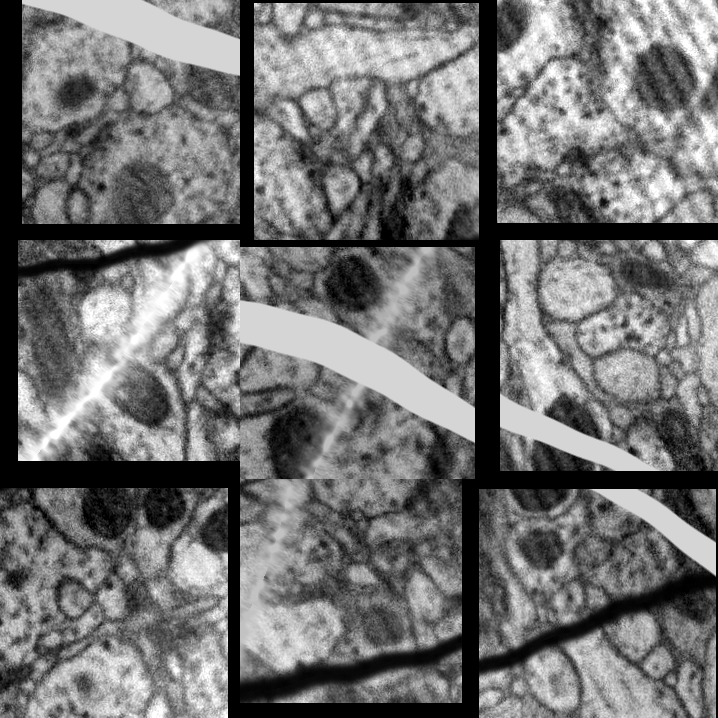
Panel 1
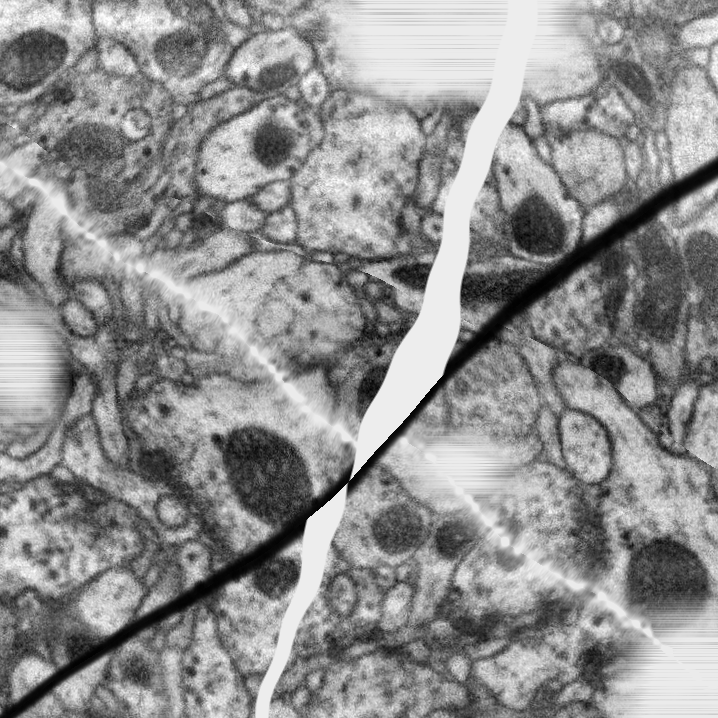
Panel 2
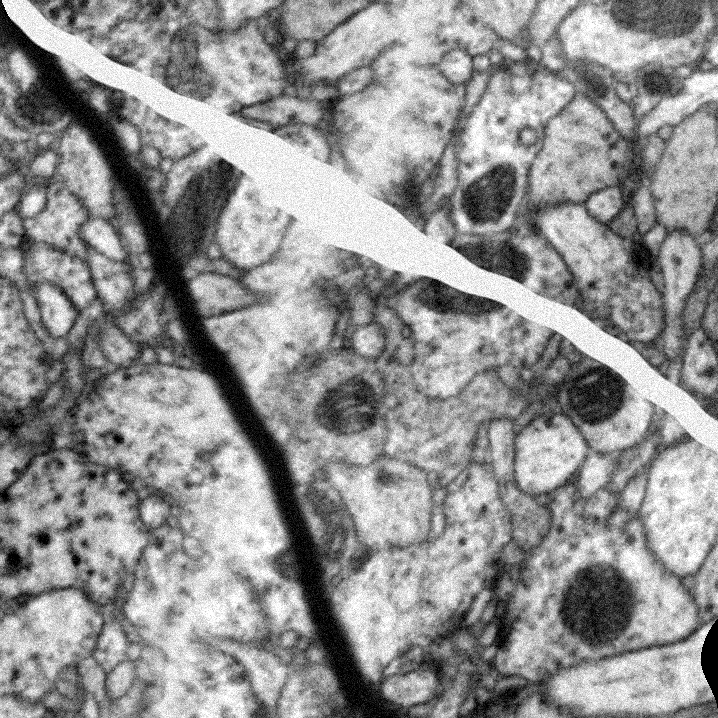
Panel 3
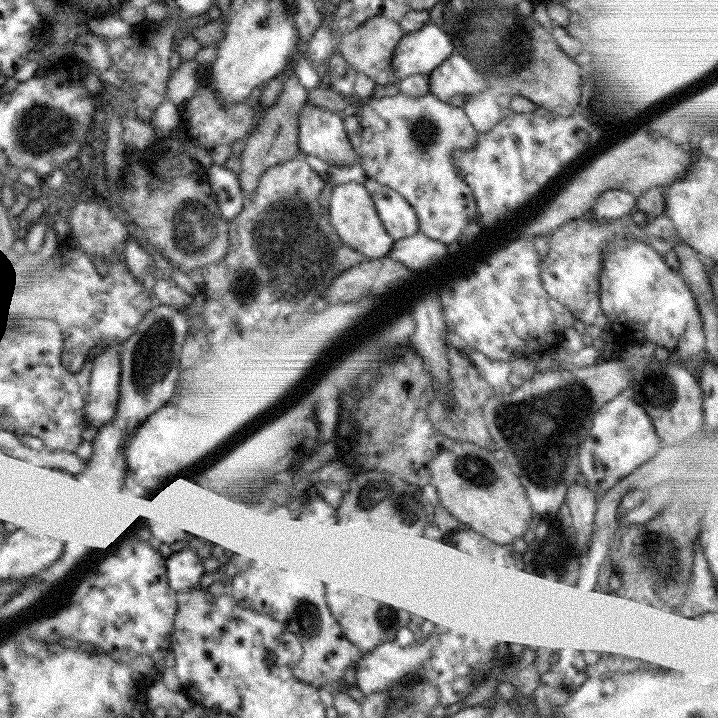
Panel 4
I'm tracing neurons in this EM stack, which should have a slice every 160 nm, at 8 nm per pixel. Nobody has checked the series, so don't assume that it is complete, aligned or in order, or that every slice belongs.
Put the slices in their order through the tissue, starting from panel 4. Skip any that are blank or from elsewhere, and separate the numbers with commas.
4, 3, 2, 1

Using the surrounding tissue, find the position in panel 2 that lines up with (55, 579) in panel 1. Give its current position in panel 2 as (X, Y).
(332, 587)

